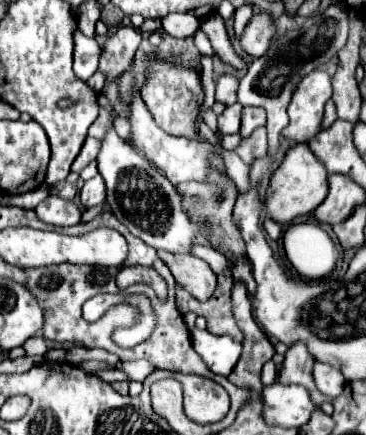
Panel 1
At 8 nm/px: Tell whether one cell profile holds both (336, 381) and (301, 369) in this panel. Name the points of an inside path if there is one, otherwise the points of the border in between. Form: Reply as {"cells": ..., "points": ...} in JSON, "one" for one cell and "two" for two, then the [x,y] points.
{"cells":"two","points":[[316,361],[312,369],[314,383],[316,384],[316,387],[324,395],[333,397],[334,399]]}

